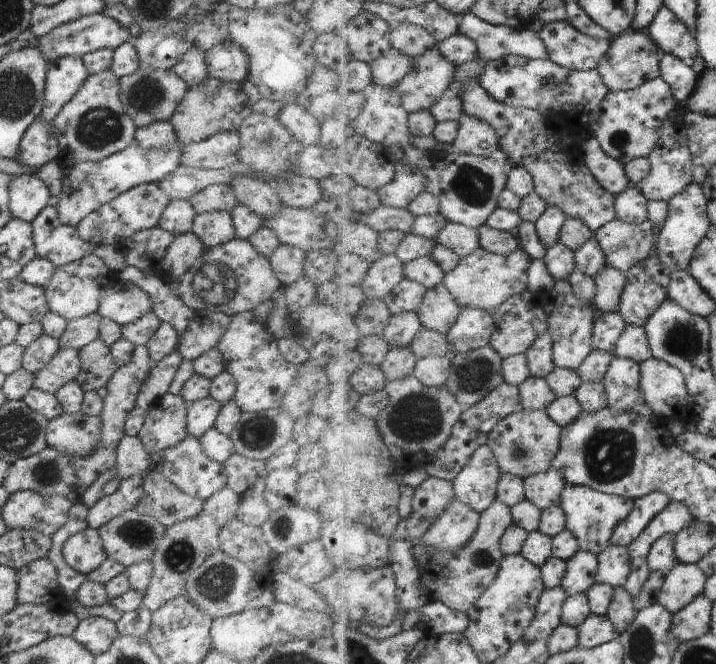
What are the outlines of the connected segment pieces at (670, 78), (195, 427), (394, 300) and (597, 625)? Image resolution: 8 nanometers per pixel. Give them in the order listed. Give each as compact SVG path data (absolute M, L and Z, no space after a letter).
M663 53L661 67L662 76L672 87L674 96L680 102L689 101L695 95L700 82L700 74L692 63L673 54Z
M208 396L187 403L187 430L196 438L200 438L207 430L214 429L214 424L223 404Z
M404 279L386 297L386 302L394 315L404 312L417 312L428 294L429 288L421 282Z
M590 615L590 618L579 626L581 640L579 646L596 648L603 644L619 640L620 631L607 616Z

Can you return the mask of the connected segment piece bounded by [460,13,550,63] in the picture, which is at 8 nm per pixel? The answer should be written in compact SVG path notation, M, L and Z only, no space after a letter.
M474 13L465 15L462 24L460 24L460 34L464 36L470 36L476 44L478 44L479 58L484 63L495 61L504 58L508 55L520 55L532 59L550 59L550 54L540 31L530 29L515 29L508 28L508 26L496 26L495 24L482 20Z

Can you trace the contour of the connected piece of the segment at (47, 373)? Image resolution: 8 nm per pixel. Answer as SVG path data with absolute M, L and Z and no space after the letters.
M62 348L49 360L44 368L35 373L33 387L44 392L55 394L68 382L76 380L80 374L80 356L74 348Z

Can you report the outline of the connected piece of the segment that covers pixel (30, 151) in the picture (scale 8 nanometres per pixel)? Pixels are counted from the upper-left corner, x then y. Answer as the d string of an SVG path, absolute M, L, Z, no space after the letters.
M38 117L22 137L14 160L22 166L40 169L47 162L56 159L58 152L53 123L44 122Z

